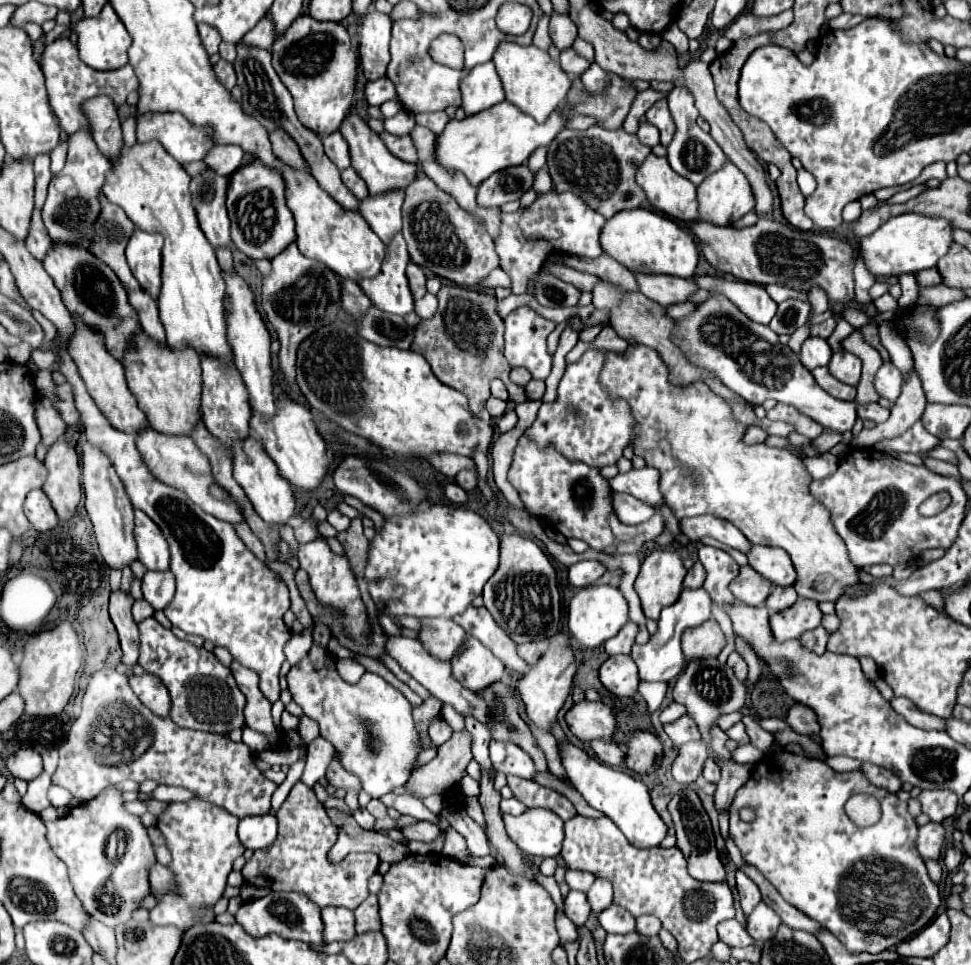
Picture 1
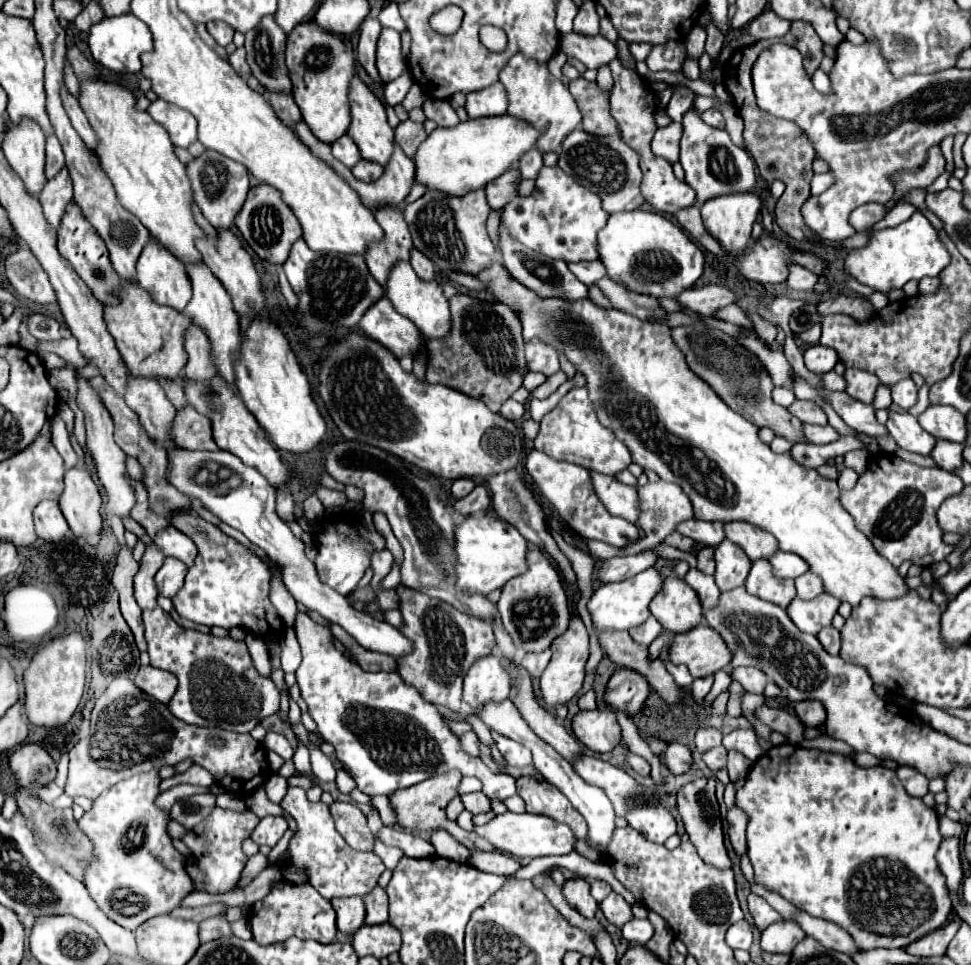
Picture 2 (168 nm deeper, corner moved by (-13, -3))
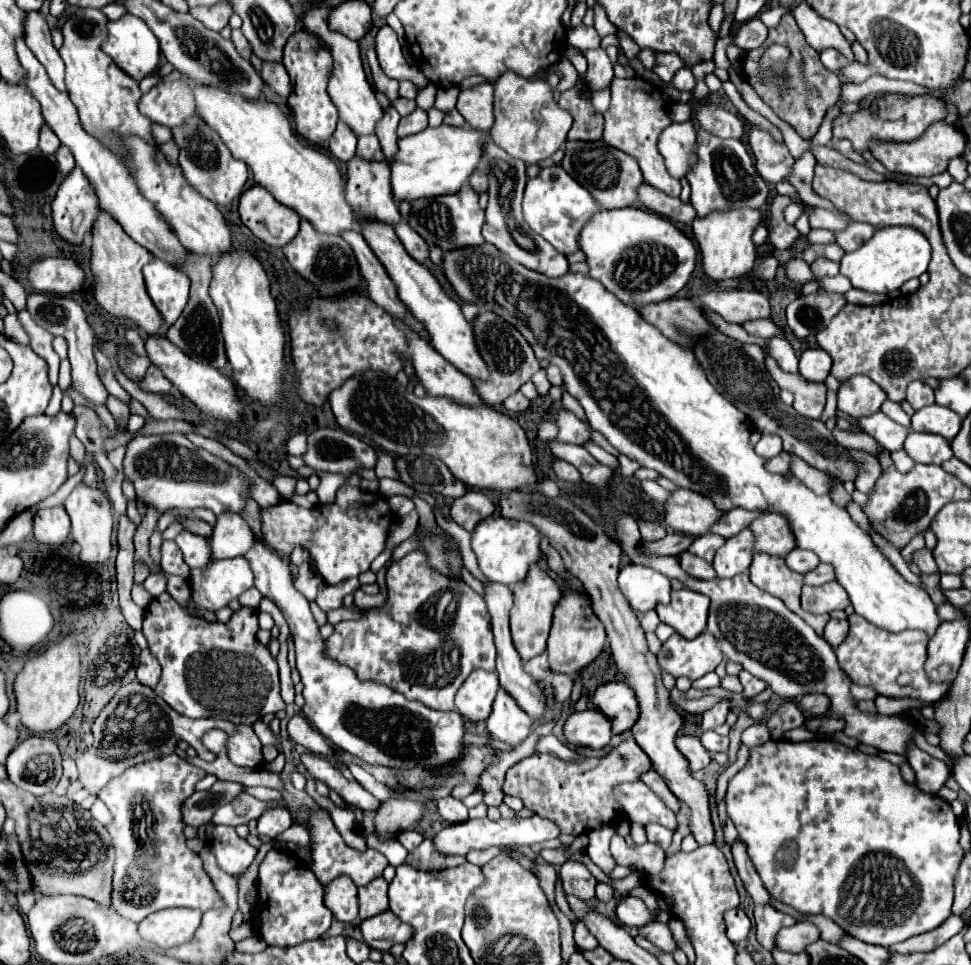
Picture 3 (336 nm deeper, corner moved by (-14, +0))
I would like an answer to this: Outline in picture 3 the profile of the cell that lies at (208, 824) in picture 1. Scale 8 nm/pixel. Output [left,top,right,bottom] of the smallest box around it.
[210,825,258,875]

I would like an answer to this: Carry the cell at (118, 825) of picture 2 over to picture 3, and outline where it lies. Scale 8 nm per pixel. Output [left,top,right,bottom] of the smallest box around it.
[98,755,222,923]

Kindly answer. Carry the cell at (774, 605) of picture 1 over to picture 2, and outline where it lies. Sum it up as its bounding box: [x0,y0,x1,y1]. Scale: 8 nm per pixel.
[795,572,823,600]

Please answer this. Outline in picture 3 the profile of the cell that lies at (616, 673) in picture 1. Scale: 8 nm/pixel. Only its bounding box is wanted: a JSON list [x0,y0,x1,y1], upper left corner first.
[592,681,640,735]

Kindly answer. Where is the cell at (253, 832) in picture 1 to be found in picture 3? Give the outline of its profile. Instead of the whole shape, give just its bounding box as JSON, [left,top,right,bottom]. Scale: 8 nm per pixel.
[258,809,292,839]

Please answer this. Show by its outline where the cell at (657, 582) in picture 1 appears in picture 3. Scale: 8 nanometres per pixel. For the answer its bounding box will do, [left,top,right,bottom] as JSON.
[656,587,710,639]

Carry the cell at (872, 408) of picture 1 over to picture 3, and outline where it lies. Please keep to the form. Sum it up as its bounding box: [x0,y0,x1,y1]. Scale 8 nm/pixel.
[904,427,952,465]

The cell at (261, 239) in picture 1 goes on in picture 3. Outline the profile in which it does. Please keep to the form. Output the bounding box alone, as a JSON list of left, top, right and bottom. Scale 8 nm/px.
[238,185,300,247]

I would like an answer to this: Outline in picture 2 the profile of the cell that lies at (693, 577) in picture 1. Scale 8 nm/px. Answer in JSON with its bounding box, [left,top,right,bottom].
[695,546,715,574]

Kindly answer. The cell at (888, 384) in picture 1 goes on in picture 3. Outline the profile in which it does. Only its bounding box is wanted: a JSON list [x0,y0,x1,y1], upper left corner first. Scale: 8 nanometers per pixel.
[906,379,934,409]

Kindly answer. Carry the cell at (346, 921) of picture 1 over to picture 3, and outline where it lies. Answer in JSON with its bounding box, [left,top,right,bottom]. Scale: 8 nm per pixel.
[324,875,358,923]

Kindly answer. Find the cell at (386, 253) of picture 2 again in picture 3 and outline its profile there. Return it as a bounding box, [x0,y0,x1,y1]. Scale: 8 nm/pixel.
[346,157,402,225]

